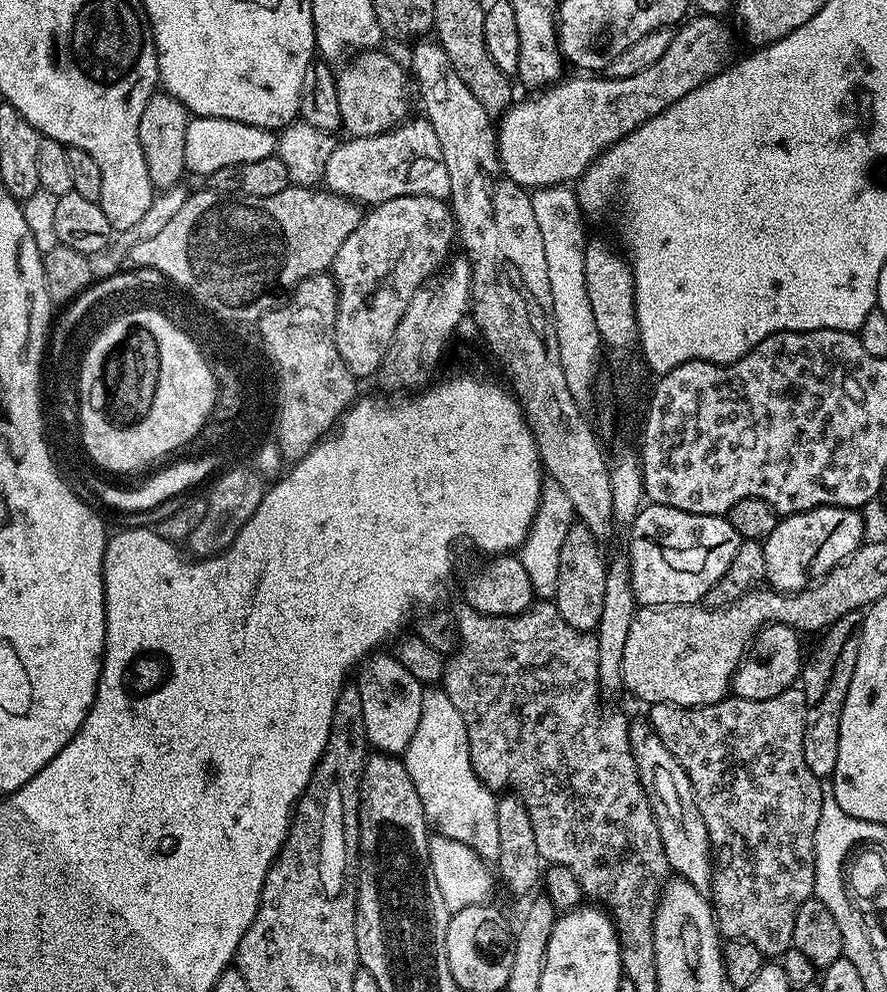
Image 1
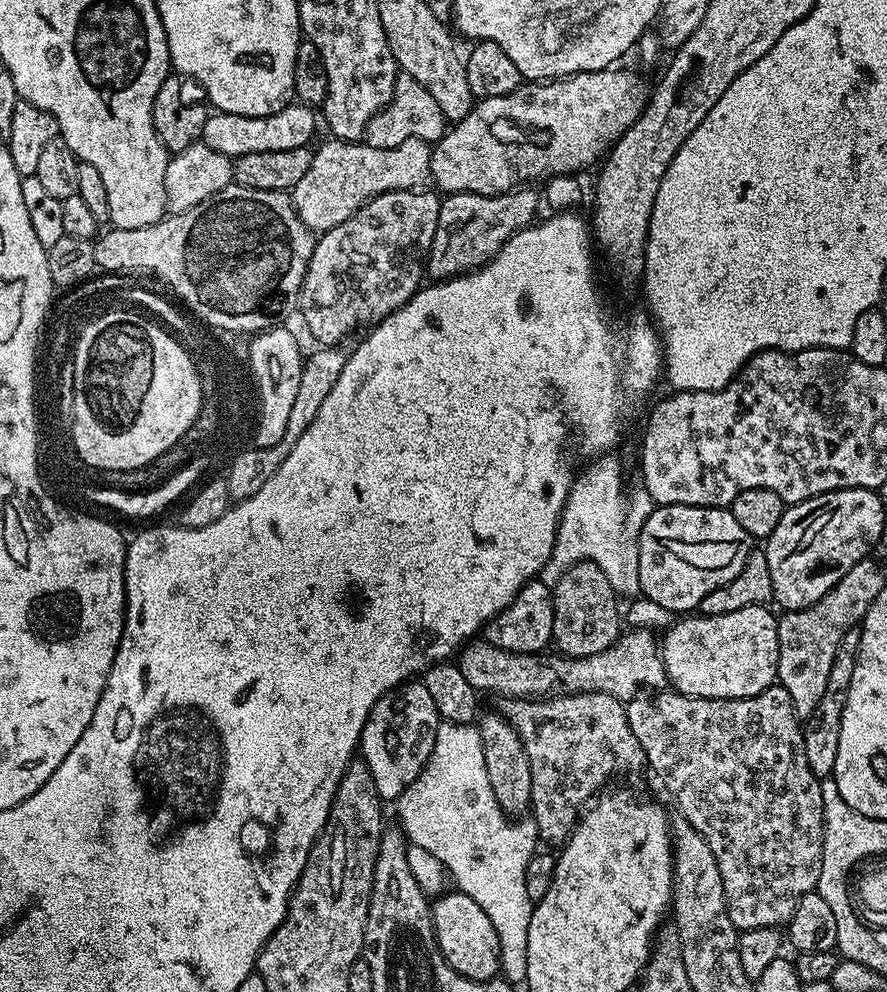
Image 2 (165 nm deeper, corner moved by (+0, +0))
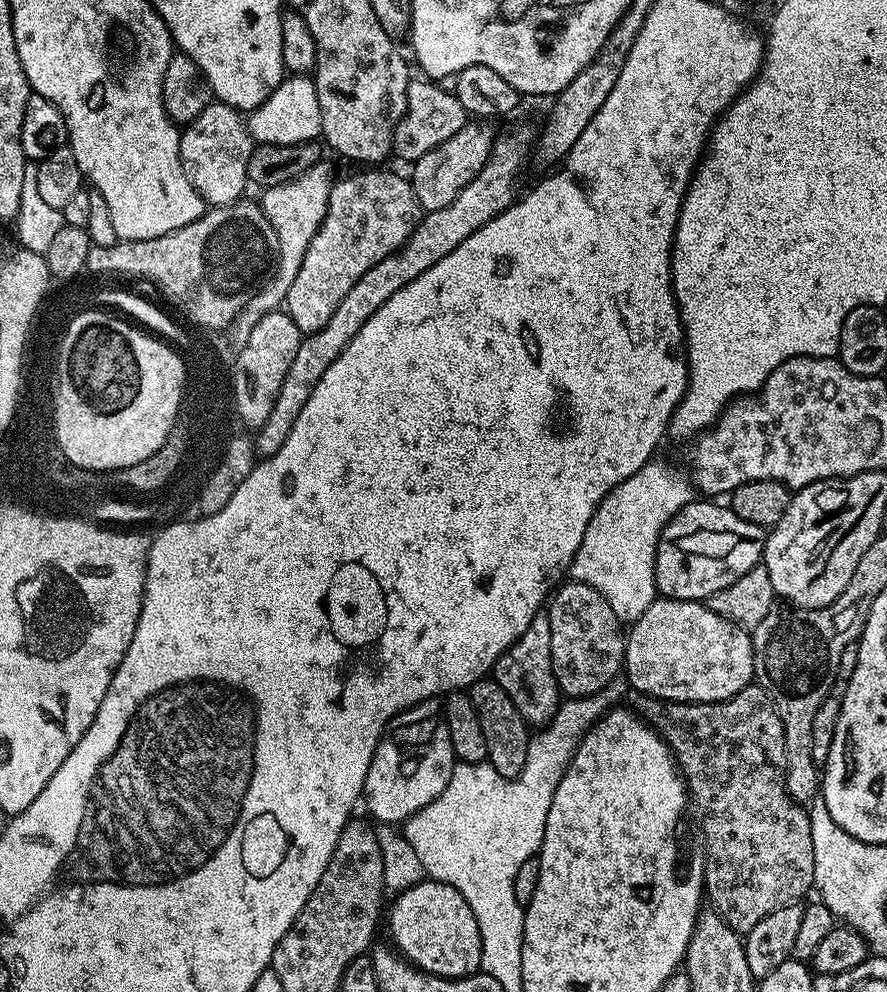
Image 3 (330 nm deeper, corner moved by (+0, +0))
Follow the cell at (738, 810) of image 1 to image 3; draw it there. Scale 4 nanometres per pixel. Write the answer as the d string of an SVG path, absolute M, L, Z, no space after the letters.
M753 682L747 688L743 688L738 695L731 696L728 700L721 700L715 704L689 704L683 700L669 700L661 702L657 696L639 697L640 701L634 705L639 719L645 724L654 726L655 731L660 733L660 739L667 744L675 759L677 769L686 785L687 795L696 803L696 812L700 815L700 828L704 831L704 887L707 899L712 899L711 907L720 917L725 920L735 932L747 934L766 914L778 910L787 904L803 901L809 891L814 888L814 842L810 838L810 818L807 811L799 803L793 800L787 787L784 785L784 731L782 722L776 713L776 707L768 696L766 689Z

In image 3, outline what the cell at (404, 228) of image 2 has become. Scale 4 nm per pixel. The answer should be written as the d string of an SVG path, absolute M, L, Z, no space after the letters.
M356 171L360 172L331 185L328 212L290 285L286 311L302 334L322 330L330 322L330 314L338 310L338 302L350 294L354 282L382 258L400 251L420 224L422 209L411 179L403 180L396 172Z

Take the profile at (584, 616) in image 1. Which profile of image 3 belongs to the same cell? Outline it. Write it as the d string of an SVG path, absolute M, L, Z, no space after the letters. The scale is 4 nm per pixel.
M568 582L555 589L546 615L550 622L552 669L565 697L592 696L621 675L626 636L620 633L620 620L612 604L609 597L585 584Z

